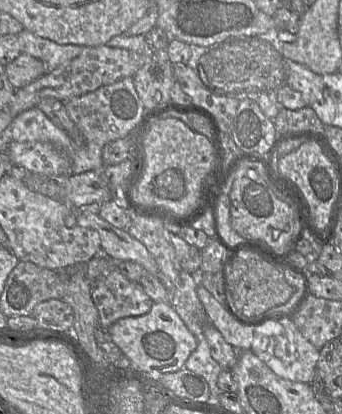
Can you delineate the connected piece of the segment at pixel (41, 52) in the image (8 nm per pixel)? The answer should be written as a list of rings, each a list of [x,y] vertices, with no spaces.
[[[23,29],[18,35],[21,49],[45,64],[47,71],[52,71],[59,66],[77,57],[84,47],[73,44],[59,44],[50,39],[34,35],[27,29]]]

